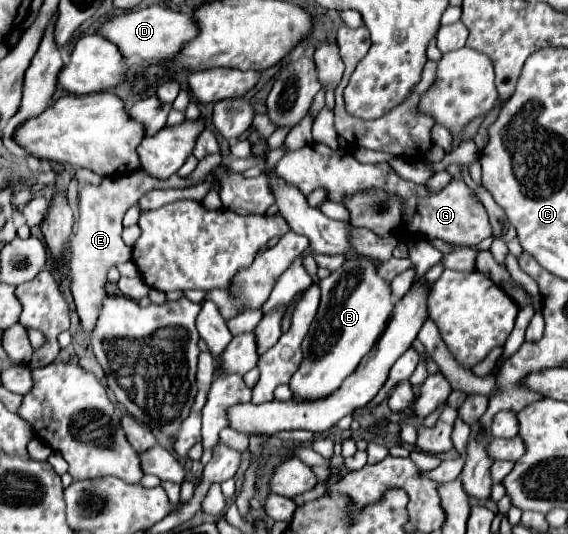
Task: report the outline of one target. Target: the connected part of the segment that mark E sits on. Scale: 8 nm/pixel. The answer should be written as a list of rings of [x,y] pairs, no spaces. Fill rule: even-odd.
[[[209,154],[203,160],[199,160],[197,168],[187,176],[175,182],[175,176],[167,180],[151,180],[145,172],[131,172],[131,174],[117,174],[107,176],[99,186],[85,186],[81,190],[81,214],[77,214],[77,236],[71,240],[71,260],[69,260],[69,276],[71,276],[71,294],[75,298],[77,314],[81,318],[83,330],[89,334],[95,324],[95,316],[99,312],[99,302],[105,294],[105,282],[107,282],[107,270],[119,262],[127,262],[131,258],[131,248],[125,246],[121,238],[121,220],[123,214],[137,204],[137,200],[153,190],[153,188],[187,188],[203,182],[203,176],[219,164],[221,154]],[[81,216],[81,226],[79,226]]]

